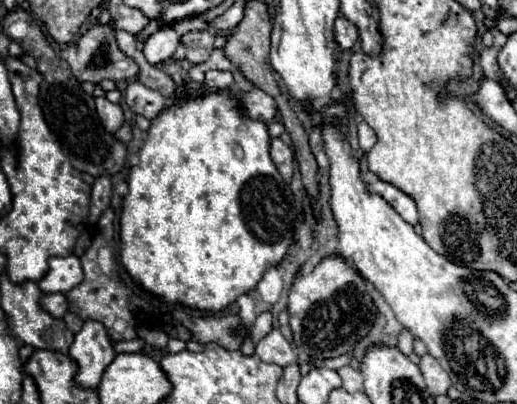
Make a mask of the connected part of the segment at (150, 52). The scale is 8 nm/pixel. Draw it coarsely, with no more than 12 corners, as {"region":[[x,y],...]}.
{"region":[[171,28],[149,36],[145,58],[149,64],[171,58],[177,32]]}

